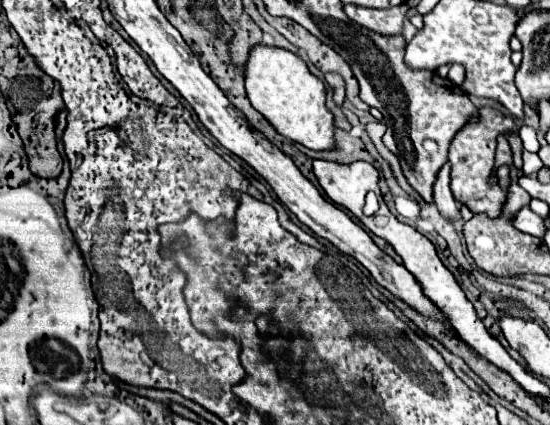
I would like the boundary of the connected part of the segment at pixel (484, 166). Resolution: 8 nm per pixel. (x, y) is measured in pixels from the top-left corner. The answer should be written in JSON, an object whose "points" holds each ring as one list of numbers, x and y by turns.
{"points":[[478,108,474,116,458,130,452,138,448,160,452,164,452,194,454,200,468,206,472,214,486,214,488,218,498,218,502,214,502,206,506,202,508,190,500,188,500,184,490,184,490,174,496,170,494,166,494,152,496,152,496,138,510,136,518,132,514,118,506,116,494,108]]}

